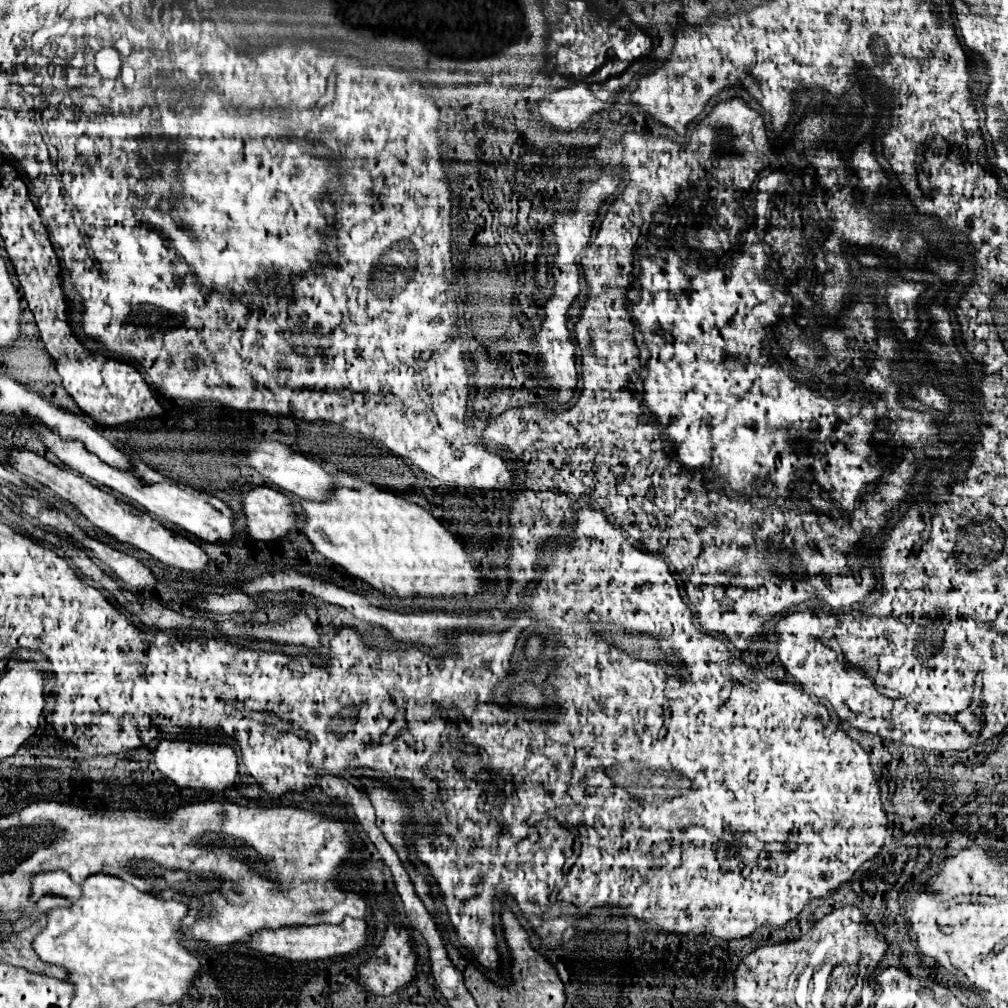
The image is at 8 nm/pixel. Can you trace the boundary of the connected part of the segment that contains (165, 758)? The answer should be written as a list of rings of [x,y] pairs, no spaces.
[[[162,739],[154,749],[156,767],[162,775],[176,783],[178,787],[194,787],[194,789],[212,789],[222,791],[234,787],[238,779],[238,757],[236,751],[226,743],[194,743],[180,739]]]

